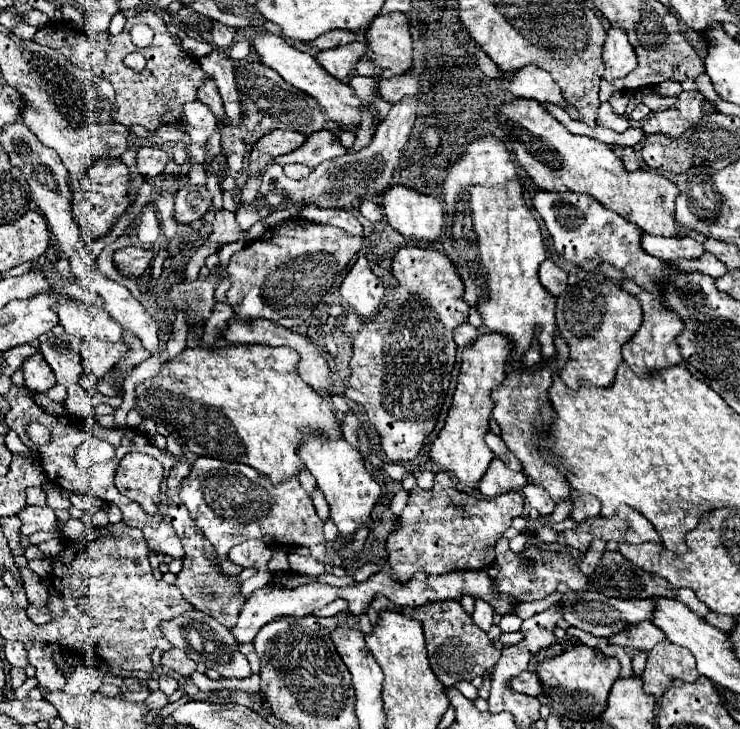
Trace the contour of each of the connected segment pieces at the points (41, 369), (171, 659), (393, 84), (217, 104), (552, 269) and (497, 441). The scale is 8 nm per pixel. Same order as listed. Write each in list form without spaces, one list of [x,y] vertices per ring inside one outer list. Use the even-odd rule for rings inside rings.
[[[41,354],[31,356],[23,364],[23,374],[25,374],[25,386],[35,394],[43,394],[55,386],[53,370],[49,368],[49,364],[45,362],[45,358]]]
[[[171,648],[171,650],[163,652],[161,660],[163,660],[163,666],[167,666],[167,668],[179,672],[179,674],[189,676],[191,672],[195,672],[195,662],[185,652],[181,652],[177,648]]]
[[[409,72],[405,76],[397,76],[389,80],[385,78],[377,80],[377,94],[389,104],[395,104],[407,96],[415,96],[417,90],[419,90],[419,78],[415,78]]]
[[[207,80],[207,82],[199,88],[197,94],[199,94],[199,100],[211,108],[217,124],[223,124],[227,116],[225,116],[225,110],[223,110],[223,100],[221,100],[221,96],[219,96],[219,92],[217,92],[217,84],[215,84],[213,80]]]
[[[545,260],[539,266],[539,280],[553,296],[559,296],[567,288],[567,272],[559,268],[553,260]]]
[[[487,432],[487,434],[485,434],[485,442],[487,442],[487,446],[493,450],[493,454],[495,454],[499,460],[503,460],[509,468],[513,468],[513,470],[517,470],[517,472],[523,470],[521,462],[519,462],[519,460],[515,458],[515,454],[505,446],[505,442],[501,440],[501,436],[497,436],[497,434],[493,434],[493,432]]]

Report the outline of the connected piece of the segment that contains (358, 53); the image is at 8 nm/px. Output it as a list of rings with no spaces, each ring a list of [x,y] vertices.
[[[355,40],[341,48],[319,52],[317,62],[323,64],[323,68],[337,80],[347,80],[355,72],[355,64],[365,56],[365,52],[367,52],[365,40]]]

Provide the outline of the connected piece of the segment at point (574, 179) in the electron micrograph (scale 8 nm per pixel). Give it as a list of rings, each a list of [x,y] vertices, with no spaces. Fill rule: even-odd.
[[[521,98],[513,104],[505,104],[499,116],[517,160],[541,190],[589,194],[651,236],[689,236],[701,244],[707,240],[703,234],[681,228],[675,222],[675,198],[679,196],[679,188],[667,176],[647,170],[625,172],[621,160],[607,144],[571,134],[537,100]]]

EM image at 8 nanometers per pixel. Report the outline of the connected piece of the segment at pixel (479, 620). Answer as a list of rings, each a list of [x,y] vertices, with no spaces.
[[[481,600],[475,602],[475,612],[473,612],[473,622],[483,630],[489,632],[491,628],[491,620],[493,620],[493,608],[489,608],[489,604],[481,604]]]

